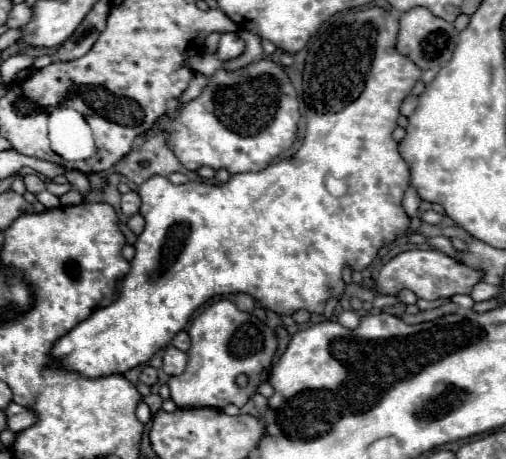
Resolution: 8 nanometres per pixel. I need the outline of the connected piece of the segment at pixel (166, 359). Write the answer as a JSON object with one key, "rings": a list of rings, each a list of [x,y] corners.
{"rings":[[[167,347],[163,355],[163,371],[167,375],[181,375],[187,367],[187,353],[179,351],[177,347]]]}

